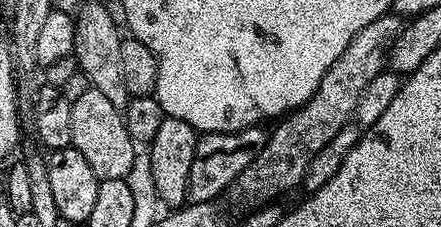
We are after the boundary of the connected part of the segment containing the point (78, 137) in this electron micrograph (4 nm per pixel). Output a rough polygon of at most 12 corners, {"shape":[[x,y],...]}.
{"shape":[[88,88],[70,106],[72,148],[104,179],[126,178],[136,142]]}

